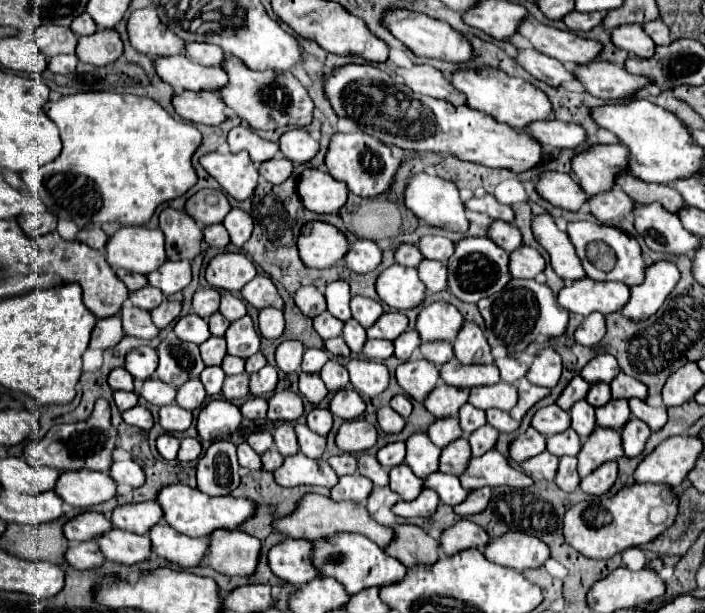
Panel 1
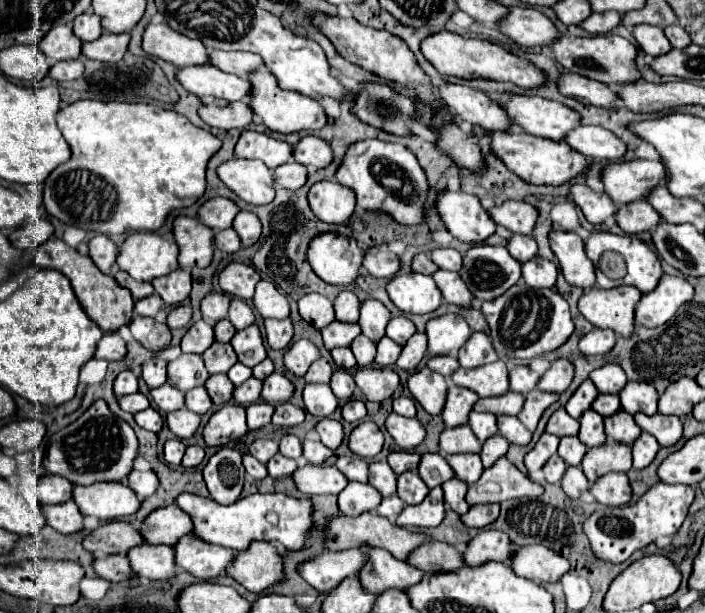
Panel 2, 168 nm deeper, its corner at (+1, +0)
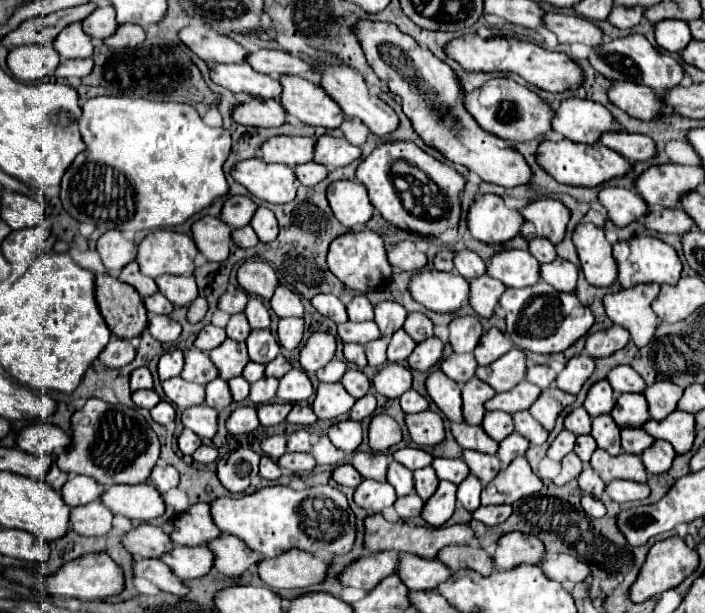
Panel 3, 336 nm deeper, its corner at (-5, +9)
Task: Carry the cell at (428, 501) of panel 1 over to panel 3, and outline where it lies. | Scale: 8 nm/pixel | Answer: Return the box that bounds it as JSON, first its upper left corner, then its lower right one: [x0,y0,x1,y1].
[422,481,456,527]

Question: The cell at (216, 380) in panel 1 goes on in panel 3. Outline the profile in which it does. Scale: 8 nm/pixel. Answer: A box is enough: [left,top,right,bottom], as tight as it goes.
[228,377,250,401]

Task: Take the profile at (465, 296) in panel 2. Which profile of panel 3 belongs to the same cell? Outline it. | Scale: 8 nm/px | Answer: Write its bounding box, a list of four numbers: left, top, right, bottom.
[468,275,504,317]

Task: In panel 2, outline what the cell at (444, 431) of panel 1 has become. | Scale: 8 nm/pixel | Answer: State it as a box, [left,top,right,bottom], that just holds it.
[440,426,482,454]

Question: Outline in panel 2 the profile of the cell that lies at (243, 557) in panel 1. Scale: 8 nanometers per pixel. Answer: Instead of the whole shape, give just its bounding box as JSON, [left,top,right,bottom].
[228,542,284,594]

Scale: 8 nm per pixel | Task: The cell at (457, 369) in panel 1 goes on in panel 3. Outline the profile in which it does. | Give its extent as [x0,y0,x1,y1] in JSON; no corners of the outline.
[476,349,526,393]

